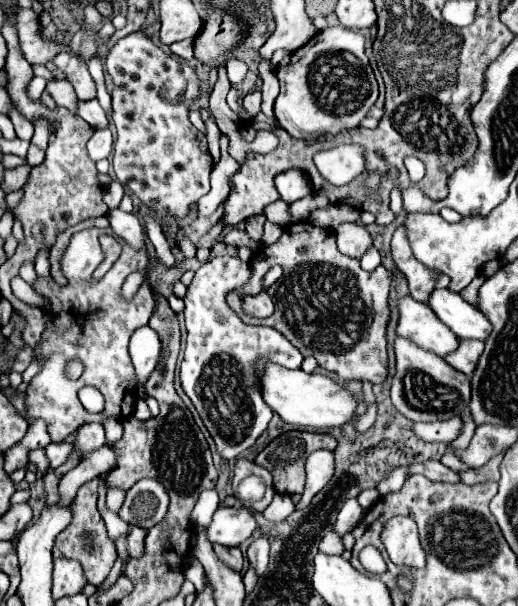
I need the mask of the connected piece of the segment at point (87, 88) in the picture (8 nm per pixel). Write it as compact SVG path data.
M84 38L80 44L80 52L74 54L58 54L56 66L66 72L66 78L72 82L76 94L80 100L92 100L96 98L96 84L88 72L88 58L92 58L96 52L96 42L92 38Z

